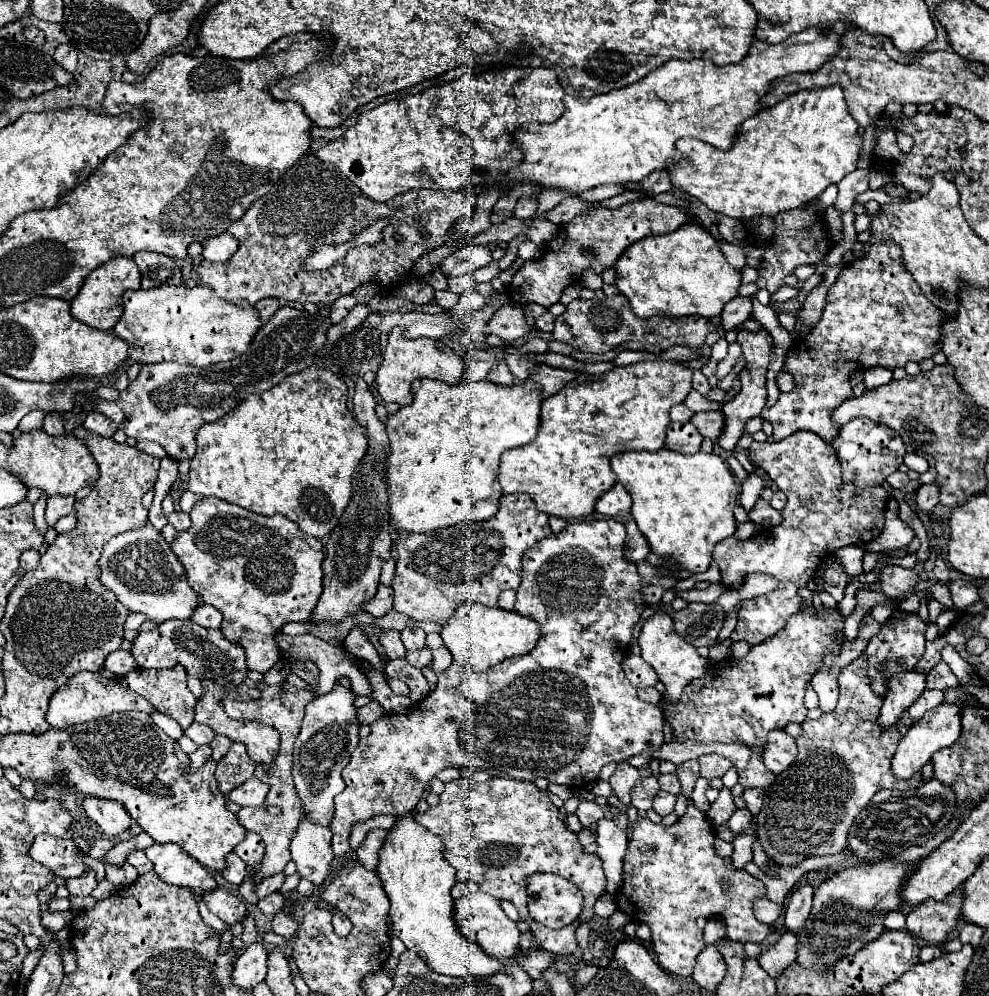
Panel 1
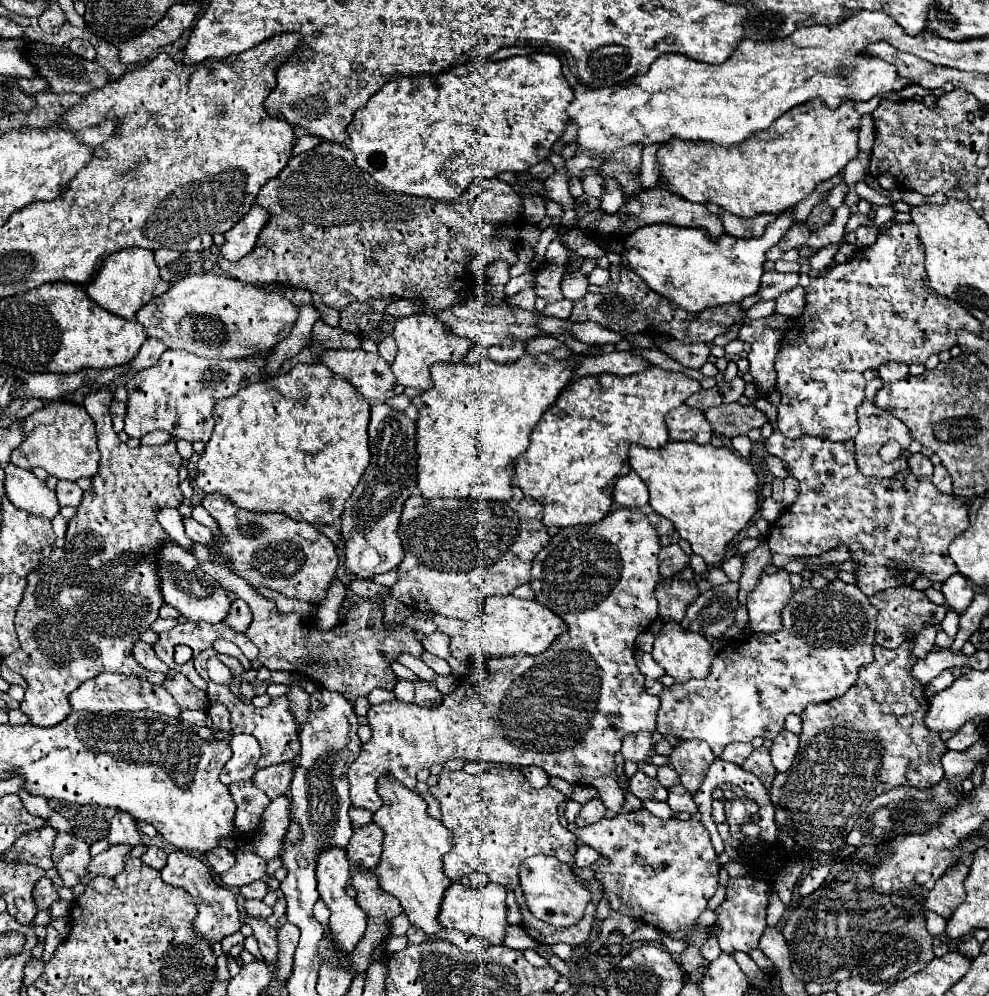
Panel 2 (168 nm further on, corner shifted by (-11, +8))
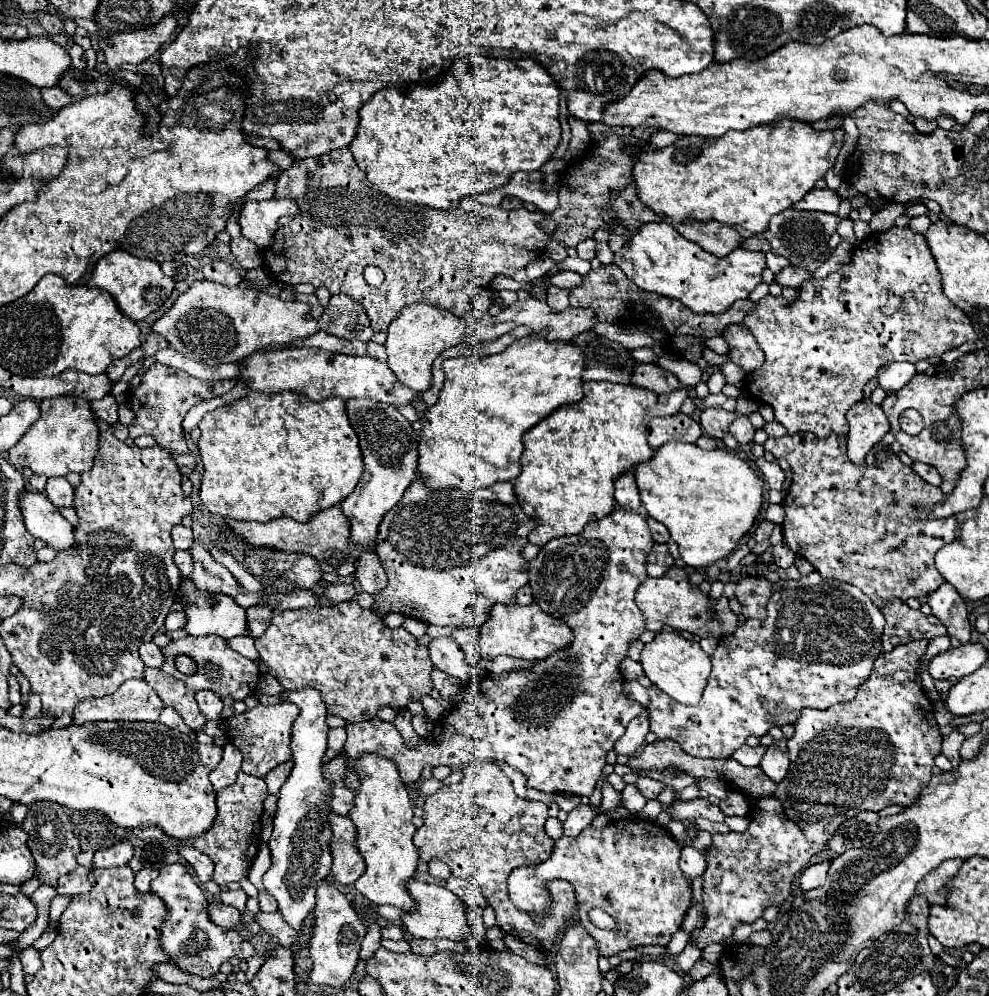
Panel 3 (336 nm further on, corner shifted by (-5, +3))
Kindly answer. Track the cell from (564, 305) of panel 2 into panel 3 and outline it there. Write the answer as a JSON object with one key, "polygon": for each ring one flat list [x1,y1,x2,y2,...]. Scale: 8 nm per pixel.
{"polygon":[[550,285,548,291,546,291,546,299,548,299,548,305,556,311,562,311,562,309,568,309,570,303,568,303,568,293,566,289,560,289,560,287,554,287]]}

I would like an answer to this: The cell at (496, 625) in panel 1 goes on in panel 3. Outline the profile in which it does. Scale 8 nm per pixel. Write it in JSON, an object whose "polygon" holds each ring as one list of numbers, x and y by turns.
{"polygon":[[536,603,532,605,494,605,490,619,482,625,480,631,480,653,486,659,494,659,498,655,508,655,508,657,518,657,518,659,530,659,530,661,540,661,546,659,548,655,560,651,562,647,568,647,574,639,572,629,544,613]]}

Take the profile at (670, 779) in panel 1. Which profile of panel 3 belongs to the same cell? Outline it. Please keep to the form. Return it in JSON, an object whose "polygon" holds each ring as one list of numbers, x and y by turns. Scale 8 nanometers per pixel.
{"polygon":[[640,777,640,779,636,781,636,787,638,787,638,791,640,791,646,799,656,799,658,793,664,789,664,785,662,785,660,781,650,779,650,777]]}

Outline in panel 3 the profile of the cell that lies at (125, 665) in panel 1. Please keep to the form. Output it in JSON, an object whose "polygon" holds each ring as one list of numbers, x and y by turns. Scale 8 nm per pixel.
{"polygon":[[152,641,140,645,140,657,148,667,162,667,162,649]]}

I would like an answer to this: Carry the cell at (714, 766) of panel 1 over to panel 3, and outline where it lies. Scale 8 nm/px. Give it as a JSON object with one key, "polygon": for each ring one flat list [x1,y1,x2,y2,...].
{"polygon":[[742,745,738,751,734,751,732,757,746,767,756,767,756,765,760,765,760,759,762,759,764,751,766,751,766,747,762,747,762,745,758,745,758,747]]}

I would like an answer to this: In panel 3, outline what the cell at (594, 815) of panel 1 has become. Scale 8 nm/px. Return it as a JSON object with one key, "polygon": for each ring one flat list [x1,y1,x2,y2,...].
{"polygon":[[578,805,574,811,568,813,568,819,562,823,564,835,578,835,584,827,588,827,592,823,592,819,596,815,598,813,590,805]]}

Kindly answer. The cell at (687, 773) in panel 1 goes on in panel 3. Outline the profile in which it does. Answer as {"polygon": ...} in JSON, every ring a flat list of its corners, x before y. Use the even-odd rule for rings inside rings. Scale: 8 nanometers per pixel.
{"polygon":[[616,819,610,821,604,829,586,827,576,839,564,839,568,841,568,849,574,847,574,859,566,857,566,861,556,863,556,879,566,879,576,889,578,899,578,915,580,923,588,929,588,933,596,939,600,955,612,957,628,949,636,947,648,947,648,945,668,945,672,933,676,933,684,921,686,911,690,909,690,885,684,877,684,873,678,867,682,845,672,839,672,835,656,825,654,821,642,821,642,819],[600,907,616,921,616,929,598,929,590,919,588,911]]}

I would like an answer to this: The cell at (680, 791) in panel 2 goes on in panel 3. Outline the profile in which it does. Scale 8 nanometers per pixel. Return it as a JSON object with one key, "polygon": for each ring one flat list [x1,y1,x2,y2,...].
{"polygon":[[692,799,692,801,686,801,686,803,676,801,676,803,672,803,672,807,674,807,674,815,680,821,694,821,698,817,704,817,704,819,710,819,710,821,724,821,720,807,712,805,706,799]]}

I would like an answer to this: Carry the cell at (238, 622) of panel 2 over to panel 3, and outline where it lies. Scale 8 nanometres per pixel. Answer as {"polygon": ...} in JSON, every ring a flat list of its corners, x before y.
{"polygon":[[248,607,248,629,254,637,264,635,266,627,270,627,270,619,272,619,272,609,270,607]]}

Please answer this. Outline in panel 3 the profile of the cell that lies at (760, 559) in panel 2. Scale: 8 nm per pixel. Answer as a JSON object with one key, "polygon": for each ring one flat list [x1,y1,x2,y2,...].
{"polygon":[[762,521,760,525,758,525,758,529,754,531,754,539,760,543,760,541,766,541,766,539,770,539,770,535,772,535,772,529,774,529,774,523,772,521]]}

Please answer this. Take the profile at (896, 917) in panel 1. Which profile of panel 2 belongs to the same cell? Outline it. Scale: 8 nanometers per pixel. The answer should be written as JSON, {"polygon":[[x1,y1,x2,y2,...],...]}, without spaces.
{"polygon":[[924,912,924,918,926,918,926,928,932,936,940,936,946,928,946,920,940,918,940,916,934,916,932,912]]}

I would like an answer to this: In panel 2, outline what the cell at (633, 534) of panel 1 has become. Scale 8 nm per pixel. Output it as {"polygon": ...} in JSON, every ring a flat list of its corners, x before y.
{"polygon":[[650,514,648,520,650,520,652,526,658,530,658,538,660,538,660,544,662,544,662,546,670,546,670,544,676,544,676,542,680,540,680,536,678,536,678,532,674,530,674,526,672,526,670,520,662,518,660,514]]}

